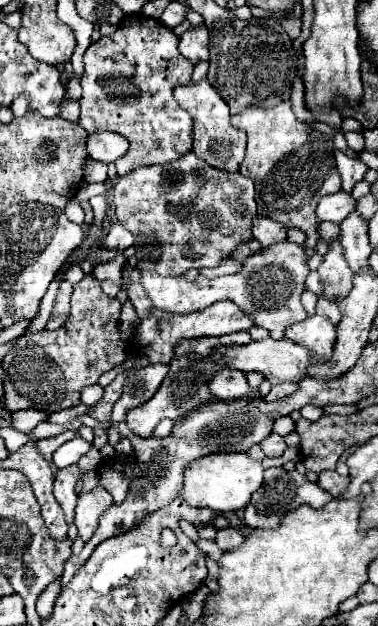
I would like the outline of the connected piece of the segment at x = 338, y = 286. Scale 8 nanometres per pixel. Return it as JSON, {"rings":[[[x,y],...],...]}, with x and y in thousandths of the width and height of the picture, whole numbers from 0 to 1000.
{"rings":[[[899,380],[868,387],[868,406],[857,406],[852,422],[841,425],[841,438],[857,450],[857,473],[873,479],[915,473],[921,463],[931,463],[937,435],[926,431],[910,412],[910,396],[899,390]]]}

